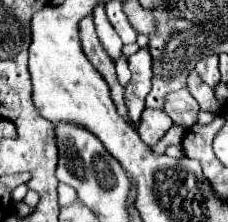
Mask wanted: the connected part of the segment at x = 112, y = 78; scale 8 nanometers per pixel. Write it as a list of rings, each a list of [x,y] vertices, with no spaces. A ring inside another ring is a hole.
[[[91,17],[81,19],[79,37],[81,37],[83,53],[87,55],[87,59],[93,63],[93,67],[103,75],[103,79],[111,87],[111,99],[113,99],[119,115],[127,119],[127,107],[123,103],[123,85],[117,81],[115,63],[113,63],[113,59],[109,59],[107,51],[101,47],[101,41],[99,41],[99,37],[95,33],[95,25],[93,25],[93,19]]]

